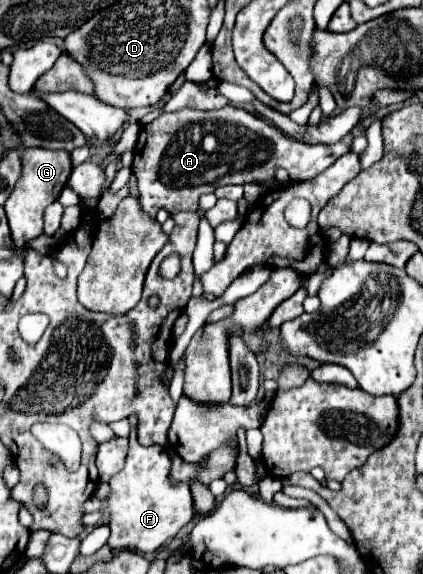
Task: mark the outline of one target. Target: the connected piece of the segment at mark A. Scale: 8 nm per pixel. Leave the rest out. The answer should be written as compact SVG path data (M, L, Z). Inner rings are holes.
M234 105L214 111L186 107L162 113L152 123L144 125L134 147L132 175L138 183L140 209L152 219L156 219L160 209L166 209L168 213L194 211L198 207L198 197L202 193L212 193L218 185L244 185L258 181L272 187L274 171L278 167L284 167L290 173L290 179L314 179L352 149L352 139L352 133L348 133L336 145L298 145L298 141L282 137L274 125ZM218 145L224 145L224 155L212 155Z

